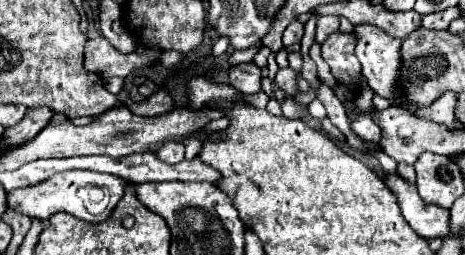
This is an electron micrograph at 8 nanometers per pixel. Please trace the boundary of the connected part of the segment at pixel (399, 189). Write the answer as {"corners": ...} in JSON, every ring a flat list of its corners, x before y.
{"corners":[[387,175,385,177,387,187,395,193,399,207,405,215,405,221,425,239,431,237,445,237,449,229,449,211,441,209,437,205,425,205,415,189,415,185,409,185,399,175]]}

